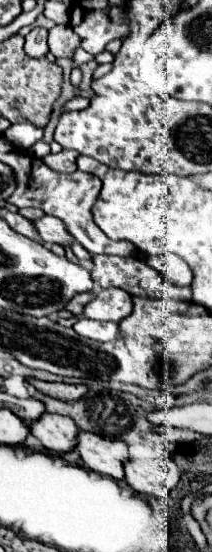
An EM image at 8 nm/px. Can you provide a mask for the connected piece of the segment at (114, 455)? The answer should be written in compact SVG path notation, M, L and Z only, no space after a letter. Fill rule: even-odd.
M81 432L77 450L89 470L123 480L123 464L129 460L127 444L123 440L109 440L97 434Z

